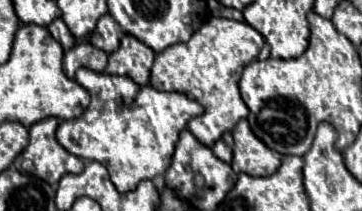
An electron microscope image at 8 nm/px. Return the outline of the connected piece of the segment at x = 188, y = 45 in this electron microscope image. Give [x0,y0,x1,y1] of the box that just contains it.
[150,17,264,147]

